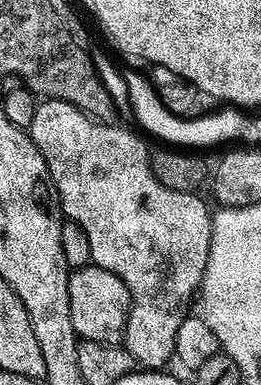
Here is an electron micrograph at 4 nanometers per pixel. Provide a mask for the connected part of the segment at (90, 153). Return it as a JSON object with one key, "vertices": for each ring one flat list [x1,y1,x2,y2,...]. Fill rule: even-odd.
{"vertices":[[43,99,36,106,33,113,33,121,29,128,29,134,37,149,40,150,41,156,48,165,48,171,52,176,52,183,55,186,56,193,59,197,59,205,62,208,62,214,68,220,77,225,81,225,85,237,89,237,89,253,91,254,91,263,94,266,105,269,109,273,113,273,117,277,121,277,121,281,125,281,125,285,131,294,131,313,127,322,127,332,123,335,123,343,127,352,135,359,136,364,143,369,163,369,166,368,167,362,172,362,175,353,175,342,177,341,177,329,181,329,181,321,187,318,192,310,191,298,196,298,197,292,200,290,203,274,205,273,205,265,209,261,209,245,211,244,211,216,212,208,207,208,207,203,195,193,177,192,176,190,167,189,154,176,153,165,151,164,153,151,147,148,148,140,142,134,134,135,131,131,126,131,120,125,112,125,109,123,96,123,94,119,90,119,85,113,81,113,73,105,69,105,65,101,57,101,56,99]]}

